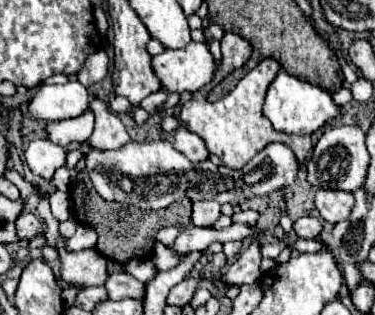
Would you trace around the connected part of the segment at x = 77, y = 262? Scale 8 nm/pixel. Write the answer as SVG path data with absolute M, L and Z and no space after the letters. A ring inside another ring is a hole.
M44 214L44 220L48 222L46 228L46 240L50 246L54 246L58 250L60 256L60 276L62 280L76 284L76 286L104 286L104 280L108 278L106 272L106 258L90 248L90 250L80 250L80 252L70 252L66 250L66 238L62 238L58 232L50 230L56 226L56 220L52 220L52 216Z

